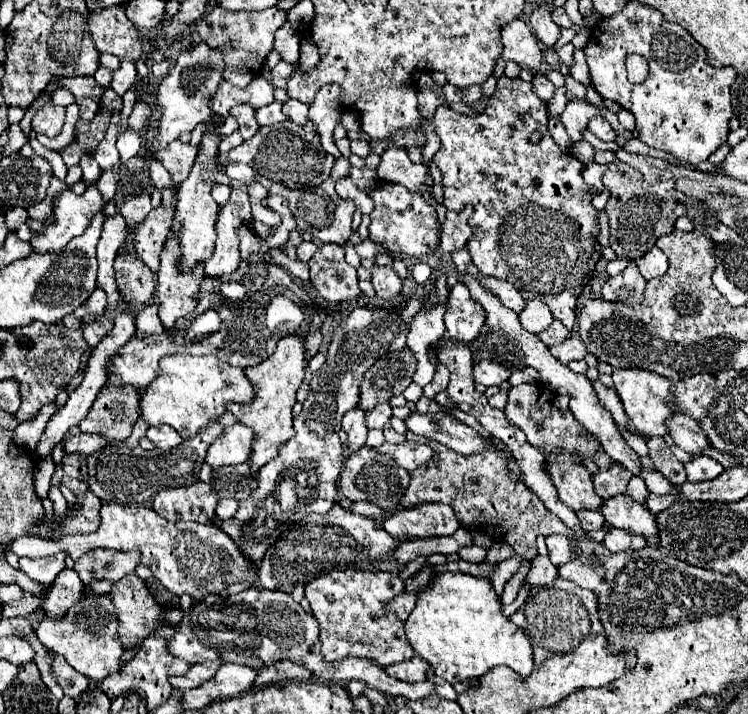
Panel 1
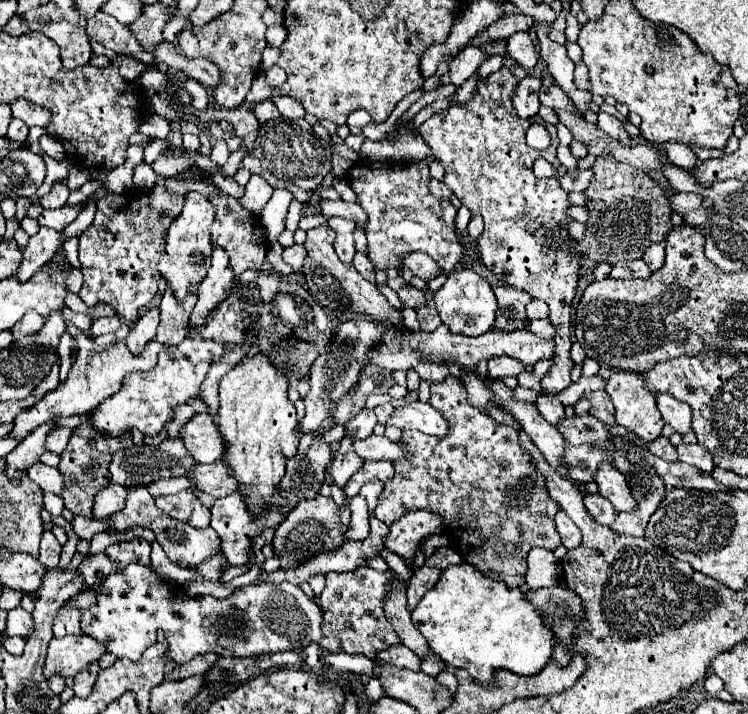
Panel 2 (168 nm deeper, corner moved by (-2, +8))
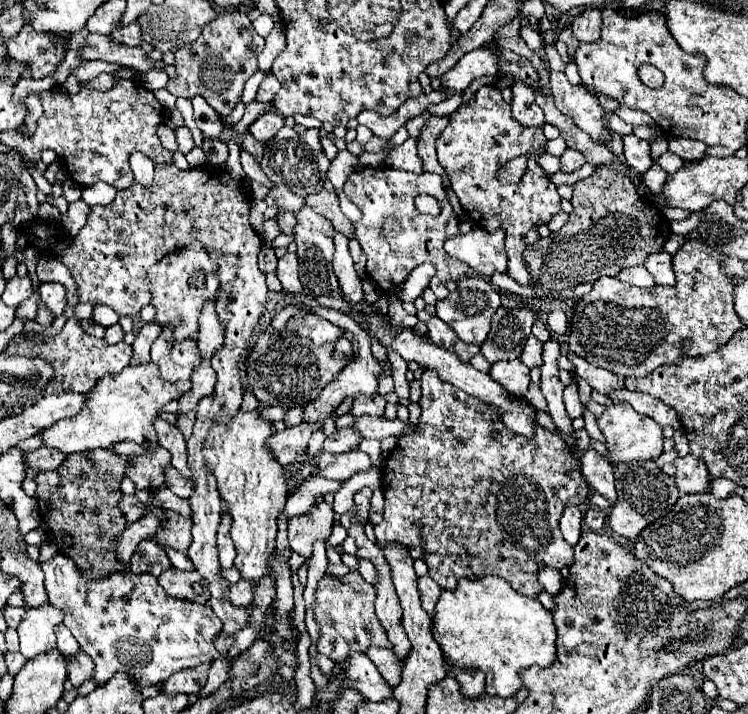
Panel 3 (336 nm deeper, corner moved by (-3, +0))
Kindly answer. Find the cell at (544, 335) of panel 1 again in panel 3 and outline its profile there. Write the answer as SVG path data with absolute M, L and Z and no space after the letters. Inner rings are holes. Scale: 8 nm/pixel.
M533 334L527 338L525 342L525 348L523 348L523 354L521 354L521 362L529 368L535 368L535 366L541 366L541 352L543 352L543 342L539 342Z

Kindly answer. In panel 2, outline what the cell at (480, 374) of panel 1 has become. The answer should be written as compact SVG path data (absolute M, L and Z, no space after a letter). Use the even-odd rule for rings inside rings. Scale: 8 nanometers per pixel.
M498 356L488 360L488 374L492 378L502 378L502 376L518 376L520 372L524 372L524 364L516 358L508 358L508 356Z

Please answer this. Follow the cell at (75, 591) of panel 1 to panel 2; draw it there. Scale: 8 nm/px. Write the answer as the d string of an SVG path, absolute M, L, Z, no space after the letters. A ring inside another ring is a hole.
M64 606L58 616L54 618L54 636L66 636L66 634L82 634L80 630L80 610L74 606Z

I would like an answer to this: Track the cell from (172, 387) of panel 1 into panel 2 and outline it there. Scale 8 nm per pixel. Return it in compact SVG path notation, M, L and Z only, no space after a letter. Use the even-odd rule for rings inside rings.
M186 338L176 348L166 348L158 354L158 366L150 372L136 372L124 378L122 388L108 400L104 400L92 412L94 426L100 432L112 436L122 434L124 430L138 428L142 434L156 436L166 422L174 418L174 408L186 404L192 398L200 398L200 384L206 378L206 366L224 354L224 346L214 340L192 340Z

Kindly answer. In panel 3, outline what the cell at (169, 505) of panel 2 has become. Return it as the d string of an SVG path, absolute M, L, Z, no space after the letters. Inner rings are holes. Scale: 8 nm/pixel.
M167 510L165 524L161 524L161 528L155 534L157 546L185 552L191 542L191 524L191 518L183 518L181 514Z

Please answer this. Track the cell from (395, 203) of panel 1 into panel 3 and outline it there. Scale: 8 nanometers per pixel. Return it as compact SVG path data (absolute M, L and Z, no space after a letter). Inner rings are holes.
M359 168L349 174L345 186L345 196L361 210L361 220L353 222L355 238L367 256L369 278L385 292L397 292L399 284L407 280L413 268L423 262L433 262L437 268L437 278L441 282L459 280L465 276L469 266L457 258L449 258L443 250L443 242L459 234L459 218L453 212L447 194L441 186L441 176L437 174L411 174L393 168ZM431 194L441 202L441 216L433 218L421 214L415 208L415 196Z

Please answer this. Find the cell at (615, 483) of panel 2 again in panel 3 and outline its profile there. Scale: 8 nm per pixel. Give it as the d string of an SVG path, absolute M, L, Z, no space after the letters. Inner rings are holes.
M587 448L579 456L579 460L581 460L581 474L587 480L587 484L591 488L595 488L595 492L605 496L609 502L615 502L617 492L615 492L613 466L601 454L597 454L593 448Z

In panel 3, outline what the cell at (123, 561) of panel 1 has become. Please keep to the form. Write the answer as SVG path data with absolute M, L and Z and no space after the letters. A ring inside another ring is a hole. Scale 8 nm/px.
M145 540L139 544L137 552L131 558L131 572L143 574L149 572L153 576L159 576L163 570L173 568L171 560L167 558L165 550L161 550L153 540Z

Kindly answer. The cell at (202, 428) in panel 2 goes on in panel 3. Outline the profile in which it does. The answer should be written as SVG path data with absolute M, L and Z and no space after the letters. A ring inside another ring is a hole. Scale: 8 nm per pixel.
M155 418L153 428L157 430L159 446L163 446L171 452L171 466L189 478L191 470L187 468L187 446L185 446L185 438L179 432L179 428L173 424L167 424L161 418Z

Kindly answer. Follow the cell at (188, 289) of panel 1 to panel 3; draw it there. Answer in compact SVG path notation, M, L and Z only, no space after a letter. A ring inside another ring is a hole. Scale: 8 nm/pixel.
M171 328L161 332L151 346L151 361L159 366L161 378L167 382L189 380L199 362L195 340L172 341Z

